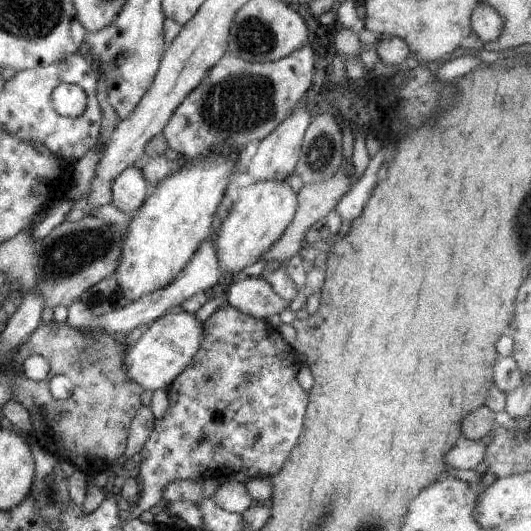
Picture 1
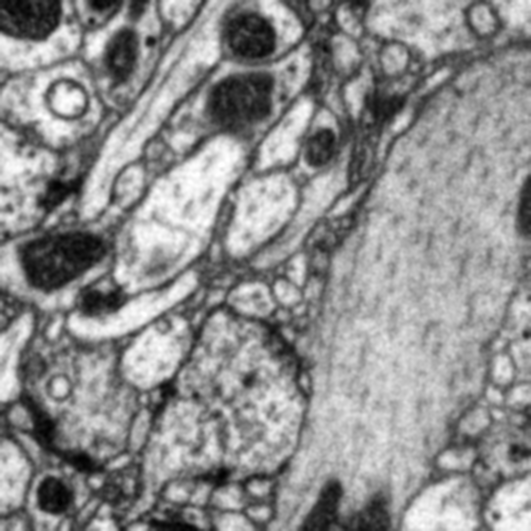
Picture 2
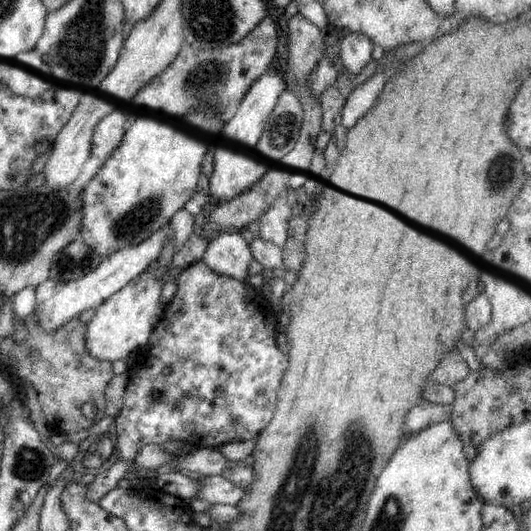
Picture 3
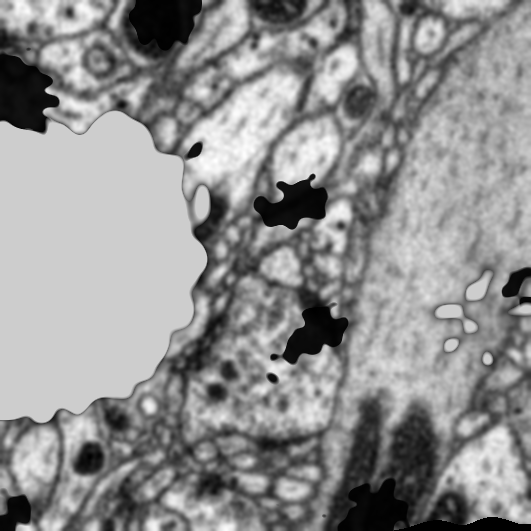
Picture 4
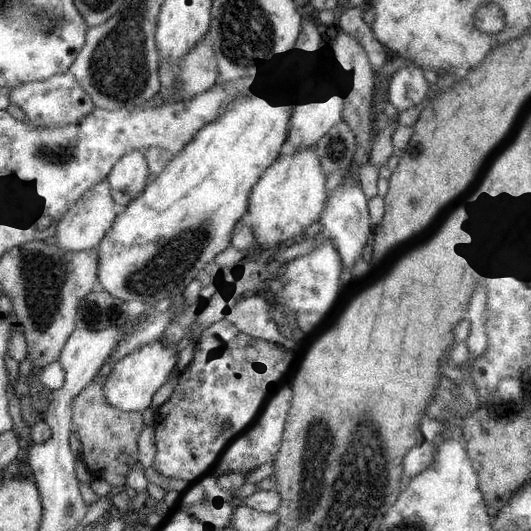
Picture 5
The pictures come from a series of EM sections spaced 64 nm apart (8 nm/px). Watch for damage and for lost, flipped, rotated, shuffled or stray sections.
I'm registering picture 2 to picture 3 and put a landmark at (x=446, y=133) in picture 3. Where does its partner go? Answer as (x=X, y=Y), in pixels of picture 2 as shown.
(x=484, y=148)

